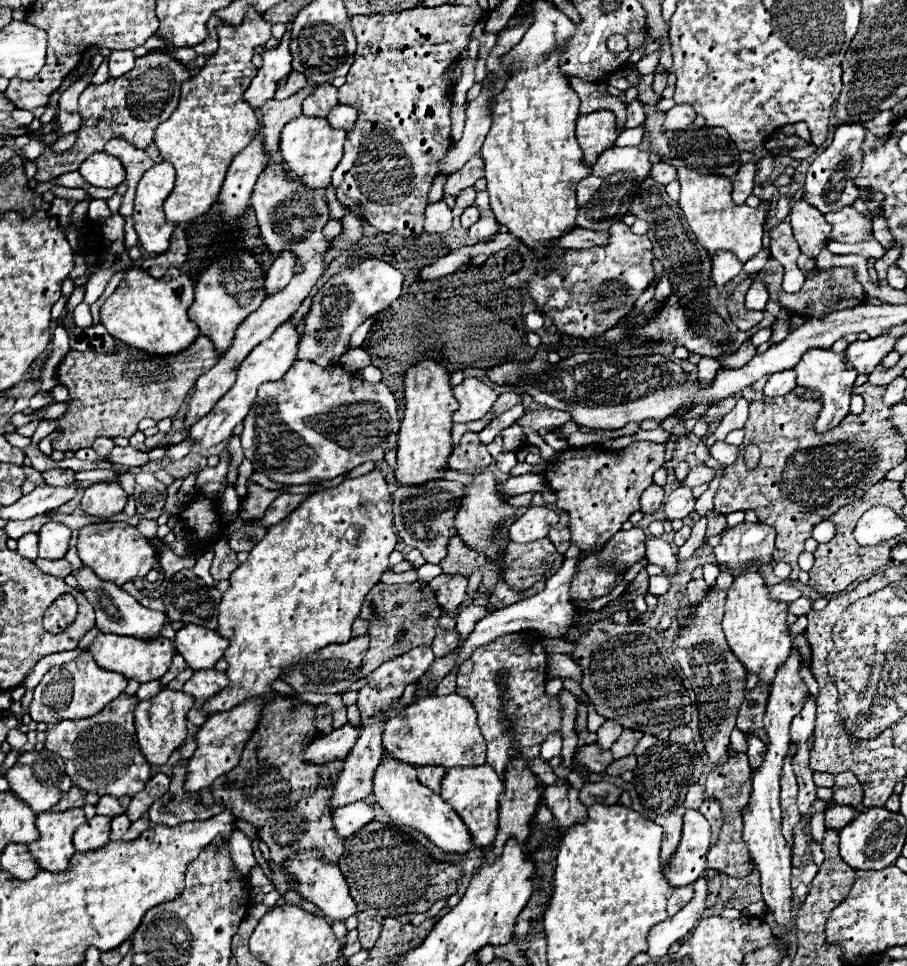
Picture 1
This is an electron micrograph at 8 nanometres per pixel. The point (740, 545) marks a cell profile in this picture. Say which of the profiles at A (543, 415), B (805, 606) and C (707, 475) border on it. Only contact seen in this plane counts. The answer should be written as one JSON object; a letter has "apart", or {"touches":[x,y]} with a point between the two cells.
{"A":"apart","B":"apart","C":"apart"}

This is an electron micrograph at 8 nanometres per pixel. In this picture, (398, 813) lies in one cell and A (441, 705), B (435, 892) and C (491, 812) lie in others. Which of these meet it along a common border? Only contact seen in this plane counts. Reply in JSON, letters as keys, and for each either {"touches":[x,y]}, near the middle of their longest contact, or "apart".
{"A":{"touches":[400,760]},"B":{"touches":[414,829]},"C":{"touches":[459,816]}}

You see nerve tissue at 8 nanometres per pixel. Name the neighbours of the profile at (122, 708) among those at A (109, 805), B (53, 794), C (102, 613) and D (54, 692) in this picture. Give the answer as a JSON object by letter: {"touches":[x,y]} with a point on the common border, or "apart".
{"A":{"touches":[110,795]},"B":{"touches":[63,762]},"C":"apart","D":{"touches":[87,718]}}

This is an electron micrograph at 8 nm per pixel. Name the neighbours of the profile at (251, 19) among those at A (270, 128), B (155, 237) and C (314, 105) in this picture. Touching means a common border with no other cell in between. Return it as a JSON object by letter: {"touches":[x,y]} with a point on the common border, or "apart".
{"A":{"touches":[260,121]},"B":{"touches":[170,193]},"C":"apart"}

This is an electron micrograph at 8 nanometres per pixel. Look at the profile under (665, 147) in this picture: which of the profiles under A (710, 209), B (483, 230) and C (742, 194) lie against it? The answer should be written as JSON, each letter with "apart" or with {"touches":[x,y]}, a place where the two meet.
{"A":{"touches":[704,173]},"B":"apart","C":{"touches":[736,172]}}

